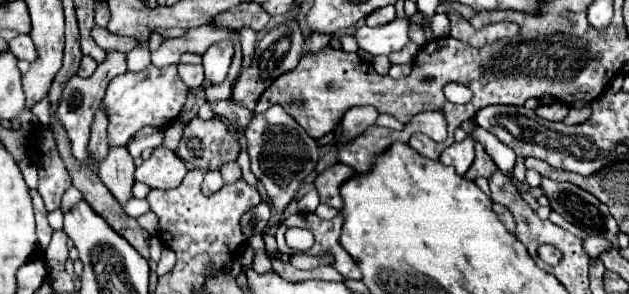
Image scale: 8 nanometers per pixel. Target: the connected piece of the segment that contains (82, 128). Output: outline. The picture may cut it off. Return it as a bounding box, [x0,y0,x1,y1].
[56,51,126,165]

